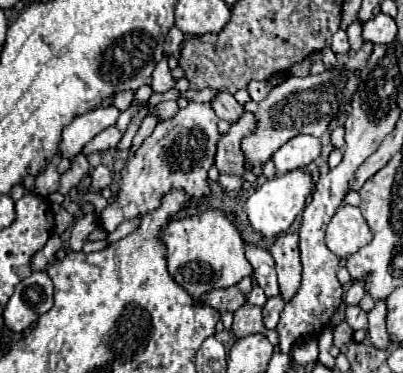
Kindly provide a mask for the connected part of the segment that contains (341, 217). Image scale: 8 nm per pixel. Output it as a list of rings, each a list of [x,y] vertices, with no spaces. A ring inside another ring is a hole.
[[[342,205],[326,227],[326,245],[338,257],[350,257],[370,241],[370,227],[366,225],[360,209],[352,205]]]

